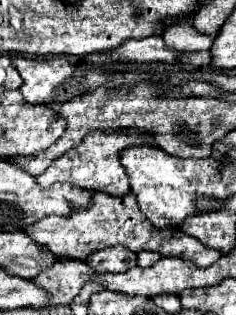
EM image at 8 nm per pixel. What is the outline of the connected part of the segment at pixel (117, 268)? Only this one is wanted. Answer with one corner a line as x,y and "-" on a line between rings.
112,246
108,250
100,250
86,258
86,264
96,272
126,272
136,266
136,254
126,246

